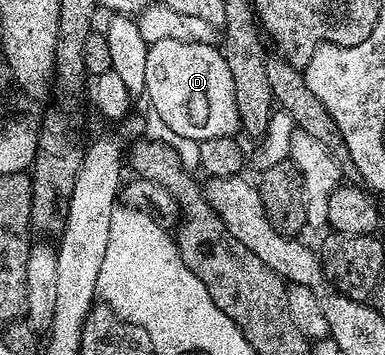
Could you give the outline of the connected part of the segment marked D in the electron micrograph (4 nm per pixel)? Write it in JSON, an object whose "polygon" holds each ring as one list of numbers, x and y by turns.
{"polygon":[[154,42,148,46,146,54,146,86,144,87,146,100,152,103,155,119,166,122,174,134,182,134,182,138,191,140,205,140,206,138,222,138,223,136,236,136,241,131,240,119,238,118,238,102,234,102,234,78,230,78,230,66,226,66,226,58,223,51,213,44,199,44,198,42]]}

